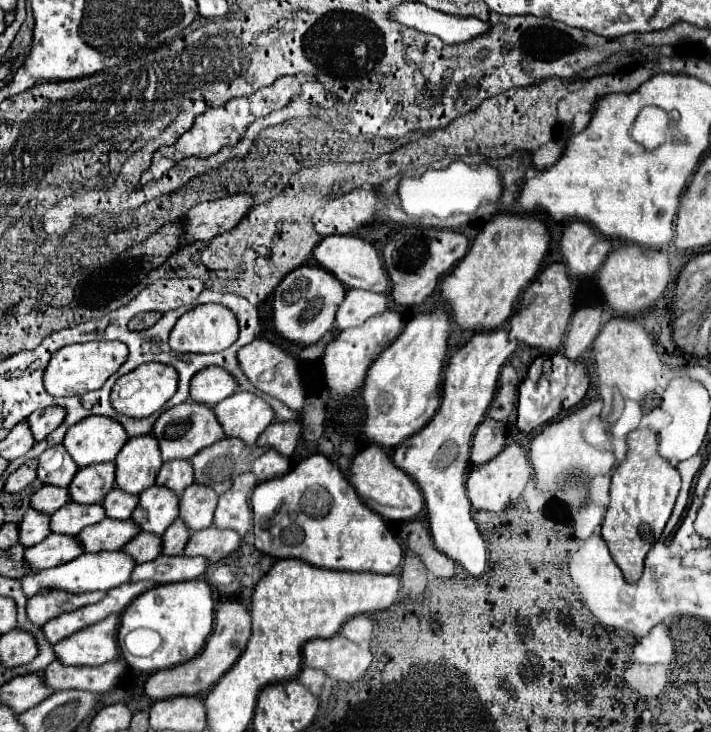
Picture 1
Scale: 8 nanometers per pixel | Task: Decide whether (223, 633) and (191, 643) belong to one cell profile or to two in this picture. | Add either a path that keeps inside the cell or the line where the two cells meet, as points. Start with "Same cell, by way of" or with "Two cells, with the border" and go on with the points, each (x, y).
Two cells, with the border (150, 674), (184, 664), (184, 662), (195, 658), (203, 650), (213, 630), (217, 606)

